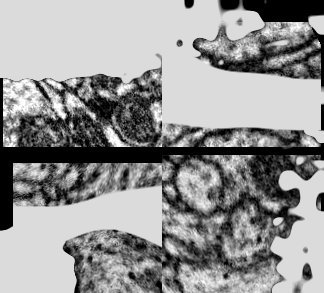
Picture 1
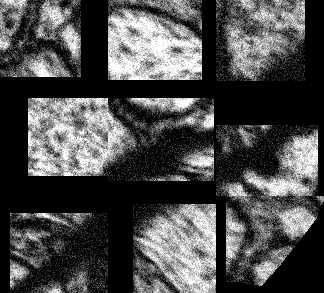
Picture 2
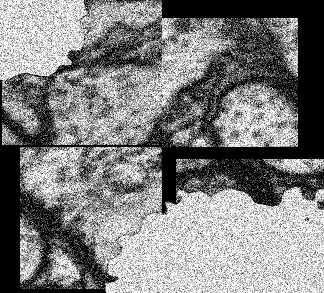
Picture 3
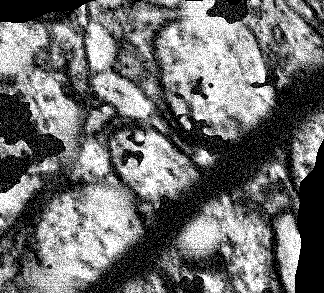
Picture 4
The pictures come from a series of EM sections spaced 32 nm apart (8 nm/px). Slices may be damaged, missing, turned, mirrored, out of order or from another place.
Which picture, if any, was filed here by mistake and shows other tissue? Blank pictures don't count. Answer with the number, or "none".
1

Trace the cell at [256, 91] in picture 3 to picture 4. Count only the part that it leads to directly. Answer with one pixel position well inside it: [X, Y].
[97, 237]

